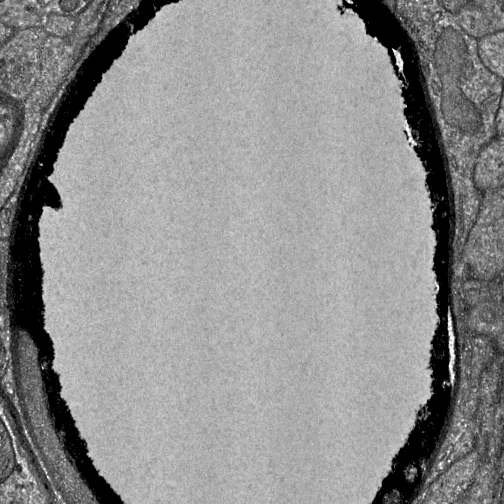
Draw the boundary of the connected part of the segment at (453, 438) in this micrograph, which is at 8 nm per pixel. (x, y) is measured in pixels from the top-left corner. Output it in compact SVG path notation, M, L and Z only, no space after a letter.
M480 334L470 336L470 344L464 343L464 346L458 345L458 365L457 365L457 382L454 388L454 404L450 417L445 439L440 447L432 470L427 477L423 489L420 492L427 493L430 486L442 475L454 462L465 457L475 448L477 436L477 422L475 413L479 401L479 386L482 372L488 364L495 358L497 349L493 341Z

